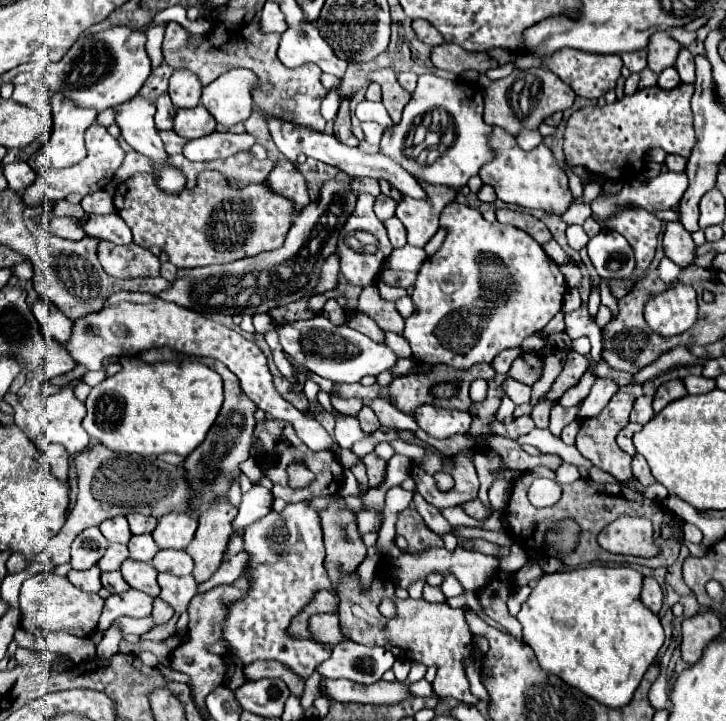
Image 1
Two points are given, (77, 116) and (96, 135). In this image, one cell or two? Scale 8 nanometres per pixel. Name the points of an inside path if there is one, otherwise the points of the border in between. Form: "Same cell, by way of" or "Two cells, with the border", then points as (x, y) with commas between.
Two cells, with the border (41, 170), (62, 169), (75, 165), (75, 163), (80, 163), (87, 154), (86, 140), (84, 140), (85, 133), (96, 122)

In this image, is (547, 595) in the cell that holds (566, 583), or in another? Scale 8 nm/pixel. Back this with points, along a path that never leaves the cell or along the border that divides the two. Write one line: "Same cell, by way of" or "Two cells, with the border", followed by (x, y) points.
Same cell, by way of (556, 591)

